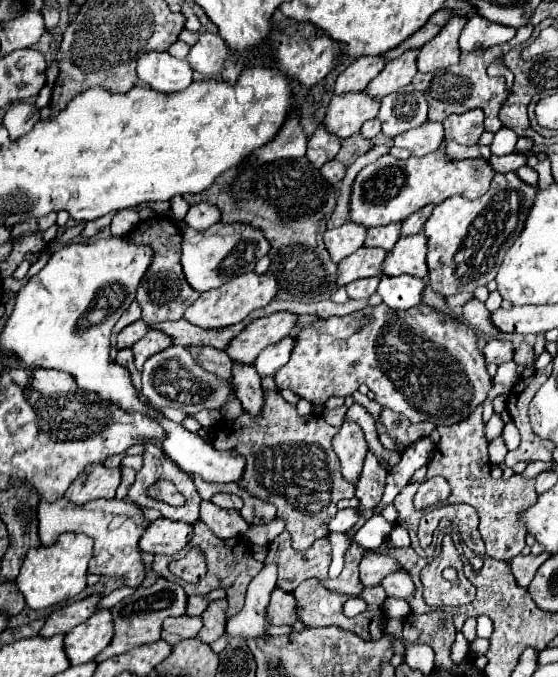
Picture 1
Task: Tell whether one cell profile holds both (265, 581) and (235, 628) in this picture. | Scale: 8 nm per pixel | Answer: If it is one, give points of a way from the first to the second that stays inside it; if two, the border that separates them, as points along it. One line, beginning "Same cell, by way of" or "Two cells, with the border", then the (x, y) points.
Same cell, by way of (249, 609)

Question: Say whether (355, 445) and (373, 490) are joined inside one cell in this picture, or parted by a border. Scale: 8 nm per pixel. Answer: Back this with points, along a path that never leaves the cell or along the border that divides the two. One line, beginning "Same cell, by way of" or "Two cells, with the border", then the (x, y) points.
Two cells, with the border (354, 484), (356, 484), (356, 480), (359, 480), (360, 472), (362, 471), (366, 454), (368, 453), (368, 450), (370, 450)

